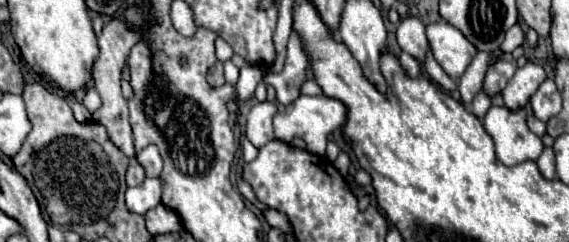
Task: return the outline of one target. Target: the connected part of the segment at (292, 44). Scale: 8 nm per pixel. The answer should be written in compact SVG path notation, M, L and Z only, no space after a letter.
M298 32L290 34L288 40L288 56L284 62L284 70L278 74L266 74L258 84L254 96L259 102L266 100L267 86L272 84L276 88L276 98L280 104L290 104L300 96L300 86L306 80L306 70L310 66L308 54L300 42Z

